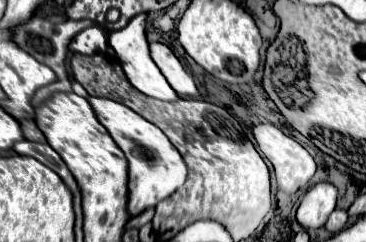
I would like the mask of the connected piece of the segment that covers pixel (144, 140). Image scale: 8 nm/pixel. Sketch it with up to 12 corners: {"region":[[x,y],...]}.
{"region":[[94,98],[98,122],[128,158],[128,212],[156,206],[186,164],[154,124]]}

